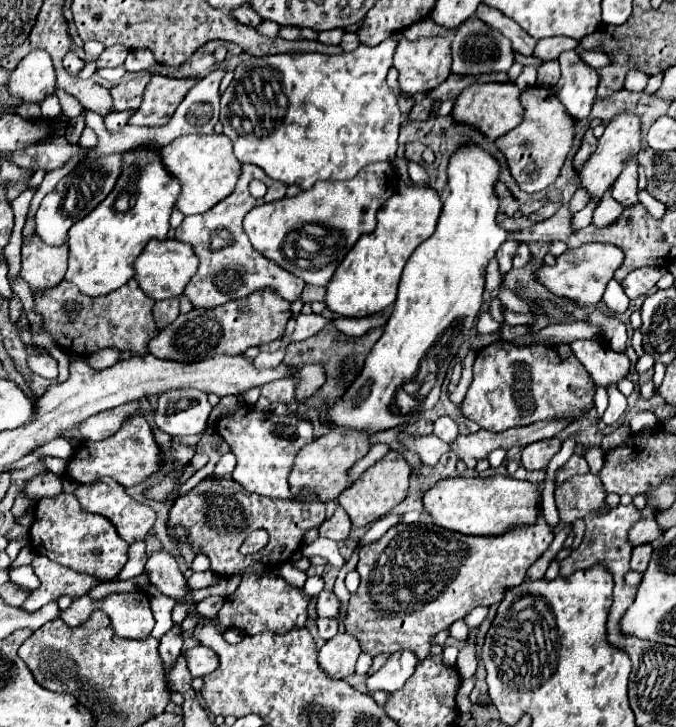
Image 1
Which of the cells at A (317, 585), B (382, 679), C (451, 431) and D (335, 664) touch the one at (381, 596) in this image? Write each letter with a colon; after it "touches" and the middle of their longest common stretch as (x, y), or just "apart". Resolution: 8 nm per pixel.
A: apart
B: touches (408, 649)
C: apart
D: touches (357, 639)

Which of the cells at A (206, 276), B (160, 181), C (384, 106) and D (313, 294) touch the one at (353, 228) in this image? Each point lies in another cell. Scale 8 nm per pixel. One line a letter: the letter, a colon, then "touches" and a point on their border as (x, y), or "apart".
A: touches (261, 252)
B: apart
C: touches (348, 178)
D: touches (314, 285)

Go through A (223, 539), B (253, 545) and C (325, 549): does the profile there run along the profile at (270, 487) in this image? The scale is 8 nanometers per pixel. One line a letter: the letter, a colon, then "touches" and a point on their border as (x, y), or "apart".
A: touches (271, 497)
B: apart
C: apart

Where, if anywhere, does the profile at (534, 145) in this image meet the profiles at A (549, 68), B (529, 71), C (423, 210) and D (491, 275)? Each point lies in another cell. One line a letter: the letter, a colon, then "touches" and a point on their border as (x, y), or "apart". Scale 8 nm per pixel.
A: touches (544, 86)
B: touches (529, 87)
C: apart
D: apart

